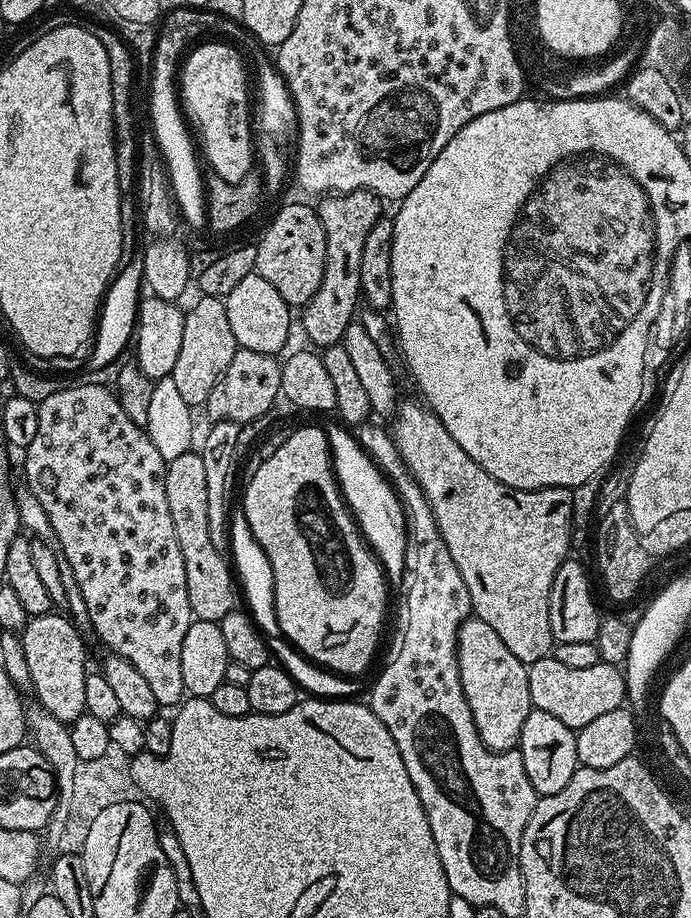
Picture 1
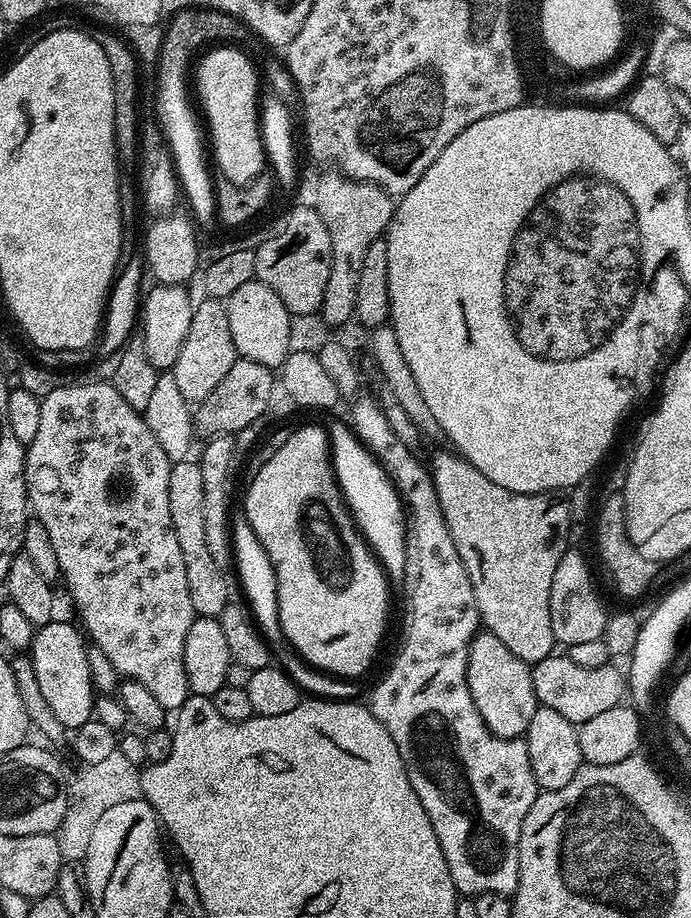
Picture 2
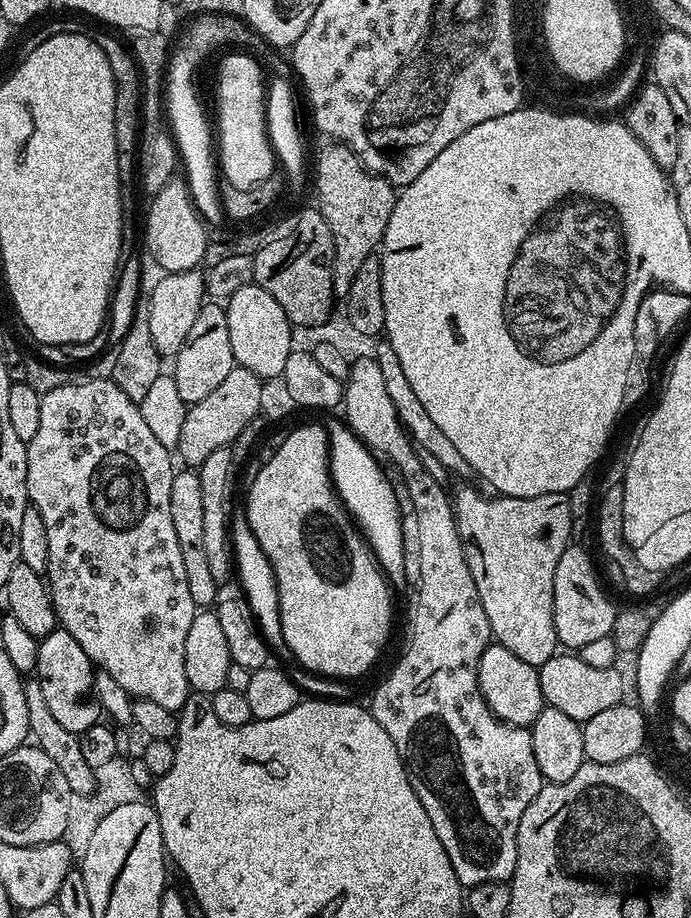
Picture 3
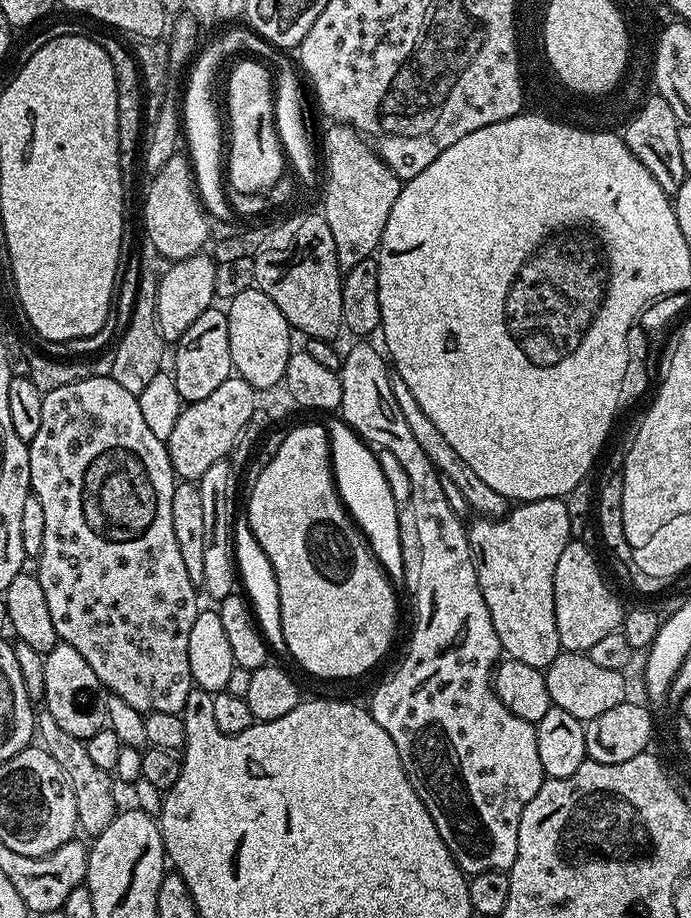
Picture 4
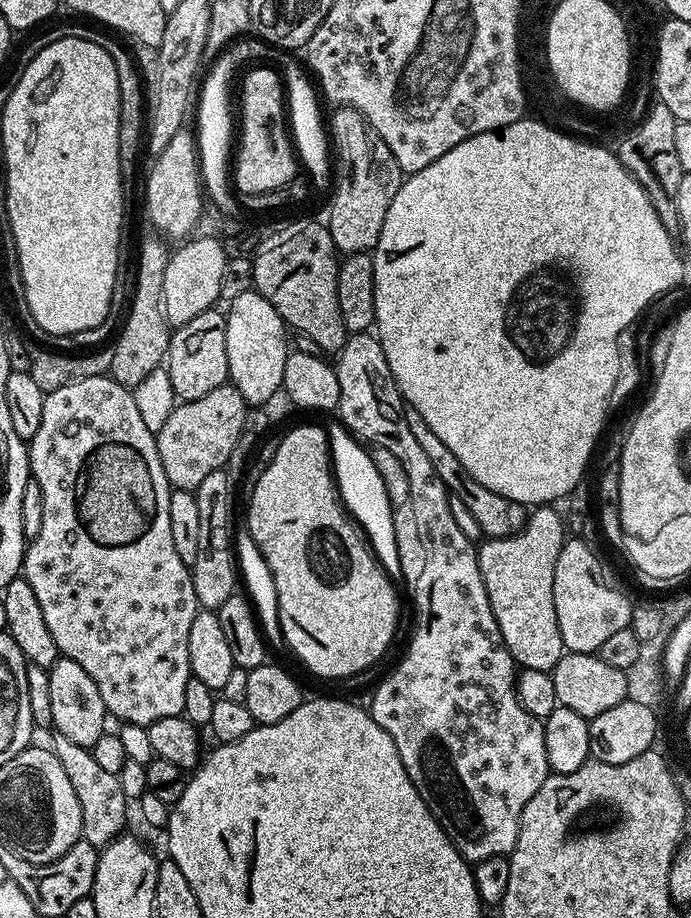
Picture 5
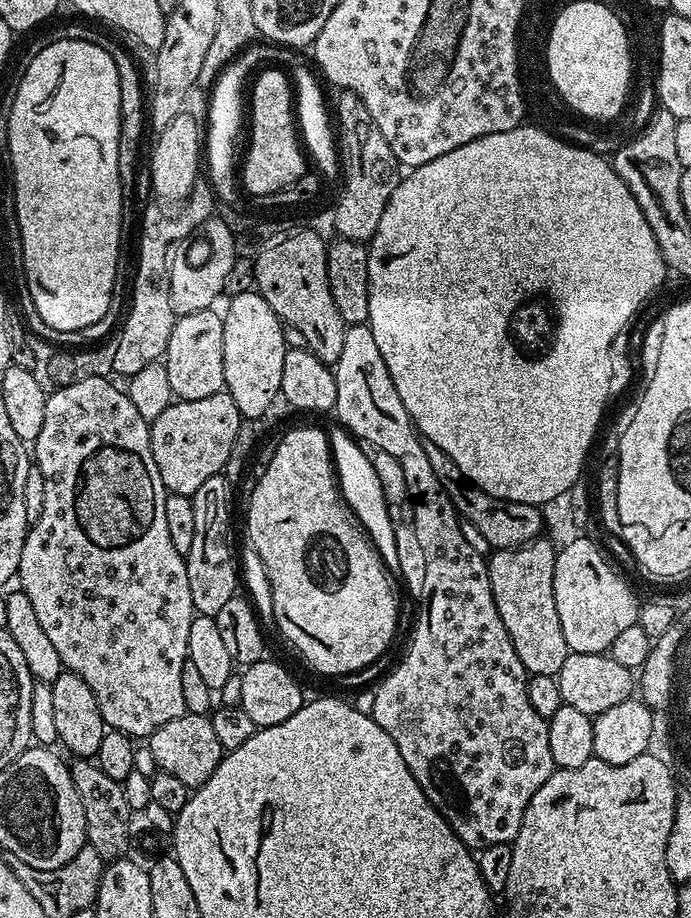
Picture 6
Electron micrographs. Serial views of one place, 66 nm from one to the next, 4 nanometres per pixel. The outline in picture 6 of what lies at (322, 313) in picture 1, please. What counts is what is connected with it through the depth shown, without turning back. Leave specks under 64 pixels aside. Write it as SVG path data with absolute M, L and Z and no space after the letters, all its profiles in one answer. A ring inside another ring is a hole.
M341 91L334 106L334 124L338 129L338 148L342 153L342 183L344 193L336 204L336 213L332 216L332 224L336 227L335 235L345 240L371 241L378 230L378 222L382 222L382 210L386 210L386 202L394 194L402 179L402 166L396 161L394 150L390 150L390 142L382 138L382 130L370 118L370 110L366 110L366 102L358 98L358 94Z

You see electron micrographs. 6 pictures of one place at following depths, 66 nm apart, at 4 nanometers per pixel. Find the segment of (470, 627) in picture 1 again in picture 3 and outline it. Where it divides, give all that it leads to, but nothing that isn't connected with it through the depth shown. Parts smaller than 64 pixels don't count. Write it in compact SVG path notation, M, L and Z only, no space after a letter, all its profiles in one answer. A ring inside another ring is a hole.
M489 643L476 667L476 677L486 706L490 706L492 713L504 724L528 728L546 707L538 669L530 666L530 662L522 662L522 658L506 650L506 646Z

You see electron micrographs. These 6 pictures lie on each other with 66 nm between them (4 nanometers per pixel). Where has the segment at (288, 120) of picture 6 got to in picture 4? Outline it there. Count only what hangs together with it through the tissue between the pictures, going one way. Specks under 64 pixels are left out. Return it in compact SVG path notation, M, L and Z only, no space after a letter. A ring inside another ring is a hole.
M246 58L244 106L238 124L238 140L226 142L226 180L231 190L256 192L274 186L286 172L286 157L276 128L273 73L267 63Z

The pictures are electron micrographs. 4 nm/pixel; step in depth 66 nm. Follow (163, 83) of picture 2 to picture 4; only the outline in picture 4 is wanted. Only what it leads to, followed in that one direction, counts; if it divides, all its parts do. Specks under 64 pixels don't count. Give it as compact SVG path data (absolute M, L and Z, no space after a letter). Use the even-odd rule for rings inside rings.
M240 26L225 27L225 32L218 33L209 44L207 41L199 49L194 63L187 69L188 85L184 88L184 104L182 100L182 132L186 137L186 148L188 144L186 152L192 161L192 175L196 177L196 191L200 193L200 203L213 221L233 219L234 216L226 191L226 144L222 139L222 116L221 113L220 116L216 113L216 104L212 101L216 75L220 71L223 73L226 65L235 61L241 54L262 58L268 52L268 41L263 40L257 32L247 26L236 27Z

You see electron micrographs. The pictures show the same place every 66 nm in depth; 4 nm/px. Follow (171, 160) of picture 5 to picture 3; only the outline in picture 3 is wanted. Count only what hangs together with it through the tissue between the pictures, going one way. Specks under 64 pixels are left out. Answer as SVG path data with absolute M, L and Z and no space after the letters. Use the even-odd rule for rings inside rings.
M173 178L162 186L152 197L148 208L148 217L142 220L142 244L152 255L152 260L161 269L161 273L191 272L204 263L207 244L210 241L205 221L196 211L192 192L183 179Z

